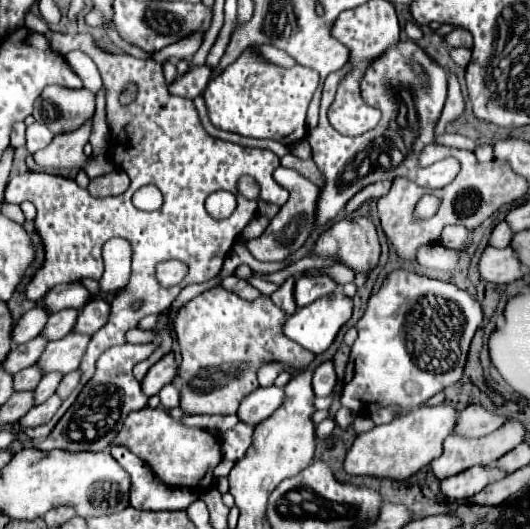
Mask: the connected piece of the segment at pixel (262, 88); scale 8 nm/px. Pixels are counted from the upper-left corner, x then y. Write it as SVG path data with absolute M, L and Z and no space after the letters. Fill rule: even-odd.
M264 60L264 70L242 70L242 80L238 80L236 76L226 76L224 70L218 78L214 78L208 84L204 100L208 104L208 112L212 116L214 126L228 132L238 132L242 136L272 138L282 144L292 144L304 138L308 106L318 86L318 74L314 70L304 68L300 64L294 64L292 68L278 68L266 64ZM266 72L274 72L274 80L254 80L254 76L266 76ZM242 80L244 80L244 92L242 92Z

